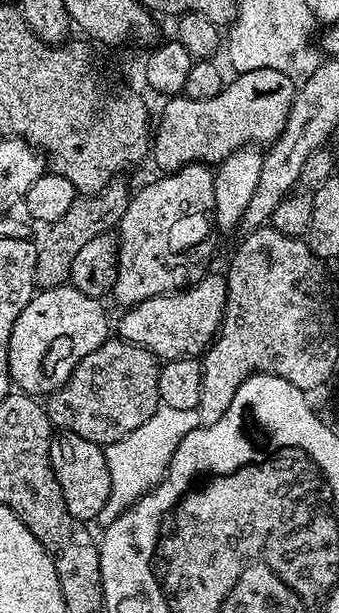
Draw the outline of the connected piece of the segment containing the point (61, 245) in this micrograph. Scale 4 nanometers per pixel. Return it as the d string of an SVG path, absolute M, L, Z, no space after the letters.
M121 182L109 184L101 192L78 195L77 201L59 218L59 222L48 225L44 229L45 237L36 241L35 254L35 285L38 289L59 288L69 284L71 262L79 255L79 250L91 238L104 232L113 232L123 218L129 205L130 189L125 189Z

